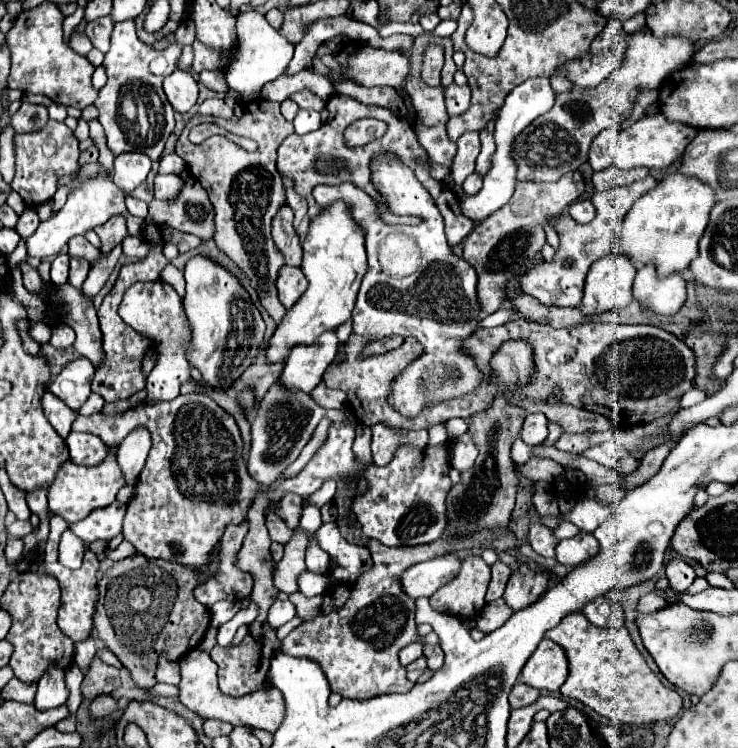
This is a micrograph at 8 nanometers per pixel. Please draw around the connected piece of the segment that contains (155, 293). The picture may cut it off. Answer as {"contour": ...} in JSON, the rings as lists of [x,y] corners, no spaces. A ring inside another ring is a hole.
{"contour":[[[166,281],[134,283],[126,291],[120,303],[120,317],[142,337],[150,339],[158,355],[156,365],[146,379],[146,391],[148,391],[146,399],[150,403],[158,403],[158,401],[170,401],[178,397],[180,385],[190,379],[190,371],[192,371],[190,361],[186,359],[186,351],[190,345],[190,327],[186,327],[182,297]]]}

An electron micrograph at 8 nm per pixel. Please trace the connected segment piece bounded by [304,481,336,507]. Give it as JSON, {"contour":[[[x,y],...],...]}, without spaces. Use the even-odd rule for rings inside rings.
{"contour":[[[326,481],[312,497],[304,499],[304,507],[306,507],[306,505],[322,507],[322,505],[326,505],[326,503],[334,497],[334,493],[336,493],[336,481]]]}

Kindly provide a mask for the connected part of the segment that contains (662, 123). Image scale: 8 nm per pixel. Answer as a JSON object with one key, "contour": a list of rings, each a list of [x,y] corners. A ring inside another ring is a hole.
{"contour":[[[662,113],[652,117],[642,117],[632,127],[618,133],[616,149],[614,149],[614,165],[618,169],[634,169],[634,167],[648,167],[648,169],[666,169],[676,159],[682,157],[688,143],[696,137],[696,129],[682,123],[670,123]]]}

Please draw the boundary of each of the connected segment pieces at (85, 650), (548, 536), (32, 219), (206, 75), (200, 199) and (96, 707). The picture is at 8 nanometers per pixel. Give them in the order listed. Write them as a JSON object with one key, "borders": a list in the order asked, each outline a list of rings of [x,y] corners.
{"borders":[[[[94,635],[86,637],[84,643],[76,643],[76,653],[74,653],[74,657],[76,657],[76,663],[78,663],[78,667],[80,667],[82,671],[88,669],[94,653],[96,653],[96,637],[94,637]]],[[[532,523],[530,525],[530,545],[536,553],[544,555],[544,557],[554,557],[554,547],[558,543],[556,537],[552,537],[552,531],[540,523]]],[[[26,207],[24,213],[20,215],[20,221],[18,221],[18,225],[16,225],[16,231],[26,239],[26,237],[30,237],[30,235],[38,229],[38,225],[40,225],[38,213],[36,213],[34,209]]],[[[202,71],[202,73],[200,73],[200,83],[206,85],[206,87],[208,87],[210,91],[214,91],[214,93],[222,93],[222,95],[228,95],[228,93],[230,93],[230,87],[226,85],[222,73]]],[[[188,177],[184,189],[174,201],[158,201],[154,199],[148,205],[150,223],[166,223],[172,229],[192,233],[200,239],[210,239],[214,235],[214,209],[208,201],[202,185],[196,183],[194,177]]],[[[109,694],[98,695],[89,707],[91,719],[102,719],[110,715],[112,712],[119,710],[116,701]]]]}

